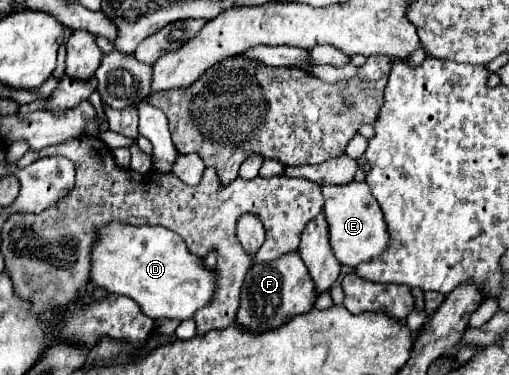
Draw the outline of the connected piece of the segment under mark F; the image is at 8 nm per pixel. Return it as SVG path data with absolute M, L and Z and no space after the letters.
M287 253L271 263L255 263L243 281L241 305L237 311L237 325L251 333L263 333L285 325L291 317L307 313L313 309L317 299L315 285L309 277L305 263L299 259L299 253Z

